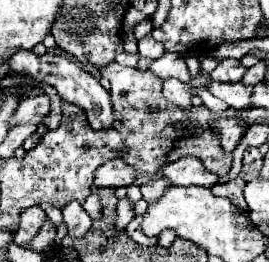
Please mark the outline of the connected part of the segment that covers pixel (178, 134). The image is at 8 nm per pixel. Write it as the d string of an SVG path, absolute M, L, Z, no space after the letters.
M116 62L108 64L100 70L104 78L112 84L112 108L116 110L114 128L124 130L124 144L128 152L122 156L124 162L134 166L138 172L154 176L160 166L174 162L186 154L200 156L204 166L218 176L226 176L232 168L232 152L224 154L220 150L220 142L216 142L216 134L212 134L212 118L220 118L220 114L212 114L204 104L190 106L188 114L178 110L176 104L168 102L162 96L162 80L150 70L124 68Z

